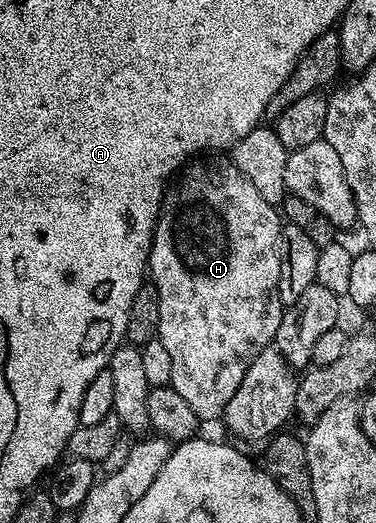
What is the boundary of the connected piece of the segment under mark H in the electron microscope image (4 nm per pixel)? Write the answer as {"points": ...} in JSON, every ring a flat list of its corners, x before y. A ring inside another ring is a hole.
{"points":[[214,155,211,161,194,159,189,162,173,178,172,184,162,194,162,206,158,212,158,219,154,223,154,238,150,244,150,259,148,262,148,277,156,287,160,299,160,323,158,324,157,340,164,343,168,355,172,358,172,379,169,388,176,390,192,411,203,422,210,421,213,417,221,418,228,407,228,399,236,395,236,387,240,387,248,367,252,367,252,359,260,355,273,342,276,331,280,331,284,306,278,294,280,283,280,259,278,258,278,230,280,228,280,213,275,206,262,198,260,191,248,183,246,176,235,167,233,160,221,161,221,156]]}

